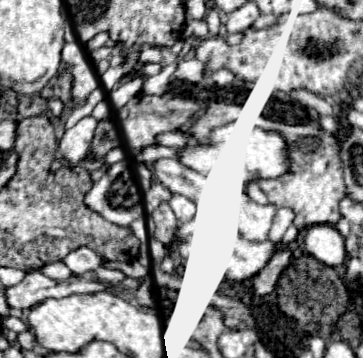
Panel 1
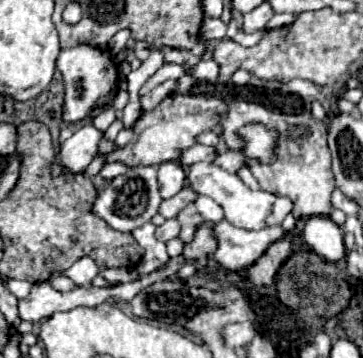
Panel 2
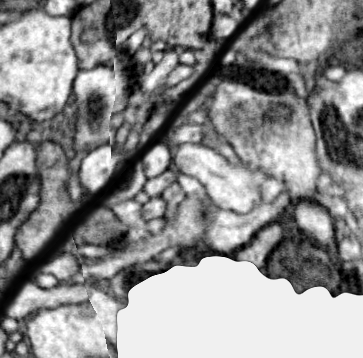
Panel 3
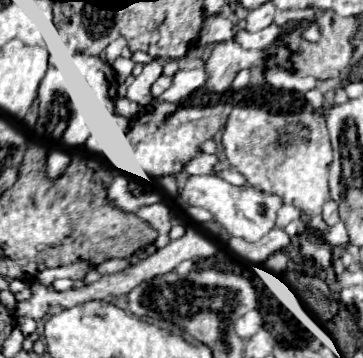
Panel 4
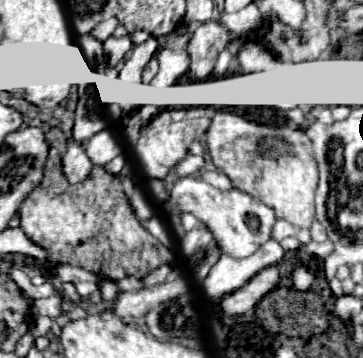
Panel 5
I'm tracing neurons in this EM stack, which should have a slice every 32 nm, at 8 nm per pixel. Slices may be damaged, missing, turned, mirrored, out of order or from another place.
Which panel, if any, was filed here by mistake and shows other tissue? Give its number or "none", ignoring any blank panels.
none

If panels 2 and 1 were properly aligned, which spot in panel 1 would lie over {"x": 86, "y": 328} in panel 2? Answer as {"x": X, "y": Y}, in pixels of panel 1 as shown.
{"x": 84, "y": 317}

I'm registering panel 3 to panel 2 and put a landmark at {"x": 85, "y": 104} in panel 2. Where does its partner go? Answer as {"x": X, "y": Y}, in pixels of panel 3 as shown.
{"x": 99, "y": 123}

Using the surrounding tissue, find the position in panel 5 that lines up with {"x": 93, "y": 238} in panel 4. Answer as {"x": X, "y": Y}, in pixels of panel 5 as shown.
{"x": 114, "y": 246}

